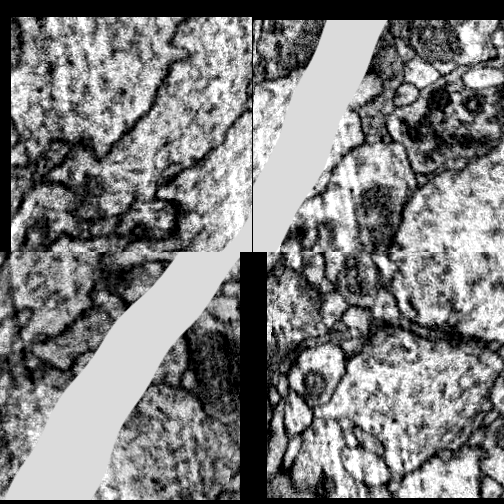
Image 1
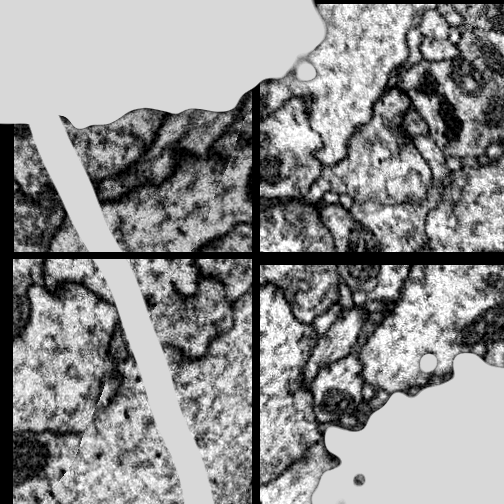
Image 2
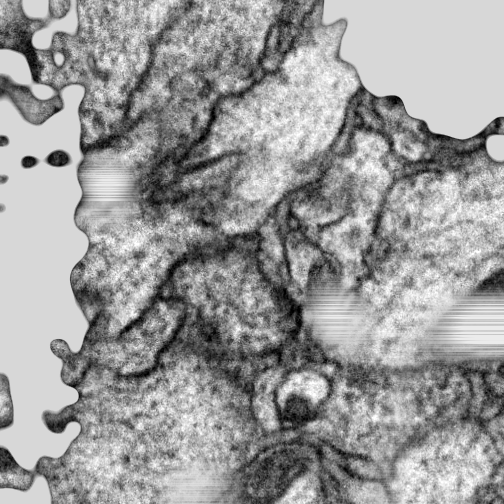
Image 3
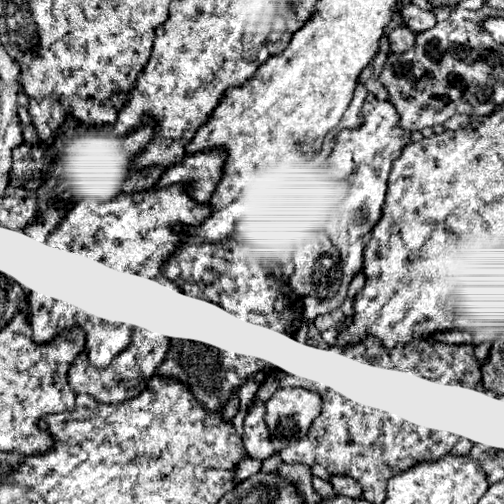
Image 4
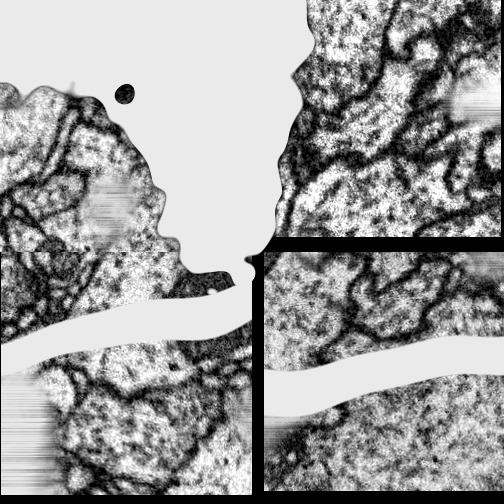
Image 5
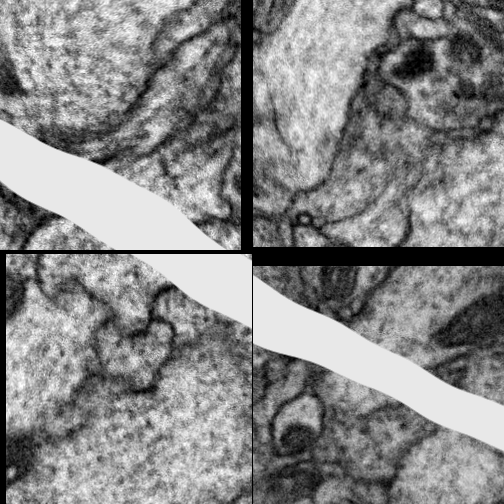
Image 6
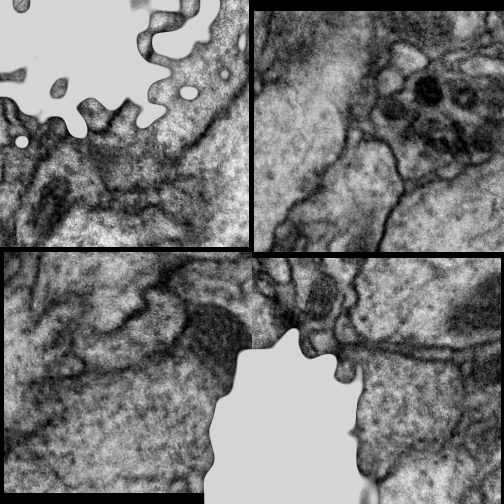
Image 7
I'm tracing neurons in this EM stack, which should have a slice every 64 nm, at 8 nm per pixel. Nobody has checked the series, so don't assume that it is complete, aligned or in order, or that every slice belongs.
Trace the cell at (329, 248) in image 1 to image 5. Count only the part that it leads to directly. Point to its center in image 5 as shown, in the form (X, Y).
(59, 194)

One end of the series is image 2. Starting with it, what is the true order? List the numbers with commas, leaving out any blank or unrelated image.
2, 6, 5, 3, 4, 7, 1

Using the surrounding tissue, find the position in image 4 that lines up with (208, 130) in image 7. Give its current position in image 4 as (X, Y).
(213, 113)

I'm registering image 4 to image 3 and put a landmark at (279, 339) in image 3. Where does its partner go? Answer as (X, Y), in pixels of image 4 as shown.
(283, 327)

